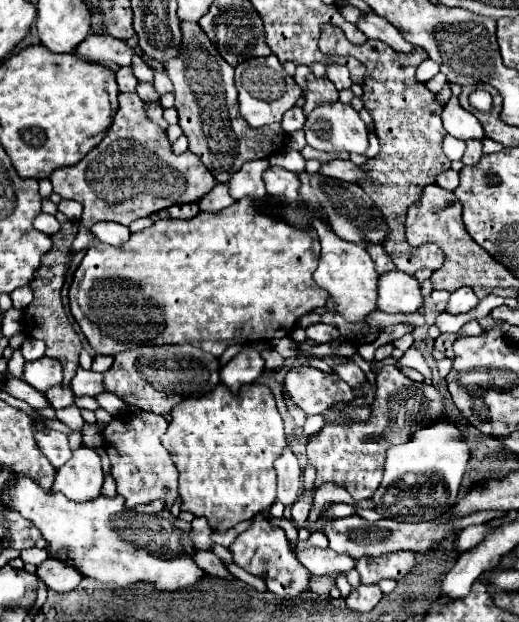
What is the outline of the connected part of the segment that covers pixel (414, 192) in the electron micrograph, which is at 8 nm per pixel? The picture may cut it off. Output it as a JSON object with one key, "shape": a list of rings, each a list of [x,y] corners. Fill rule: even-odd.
{"shape":[[[322,26],[320,50],[324,54],[346,54],[358,58],[366,66],[364,78],[364,108],[370,112],[375,123],[375,134],[379,139],[380,152],[368,158],[360,168],[366,172],[366,182],[358,182],[362,188],[382,188],[380,196],[370,196],[374,204],[390,220],[390,234],[384,244],[386,254],[394,260],[396,268],[406,274],[414,274],[420,268],[438,270],[444,264],[444,254],[434,244],[410,248],[404,236],[404,220],[408,208],[420,198],[424,186],[434,184],[436,176],[450,168],[450,160],[442,152],[442,140],[446,130],[436,110],[436,120],[430,122],[430,90],[424,82],[416,80],[416,68],[428,58],[422,48],[414,48],[410,54],[398,54],[390,46],[378,40],[368,40],[362,46],[354,46],[338,30],[338,26]]]}

